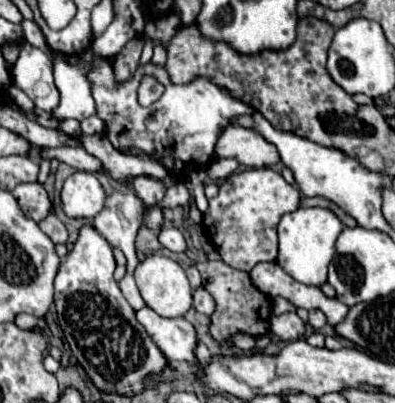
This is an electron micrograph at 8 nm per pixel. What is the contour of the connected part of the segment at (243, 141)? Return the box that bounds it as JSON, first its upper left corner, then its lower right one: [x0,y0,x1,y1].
[218,125,280,167]

